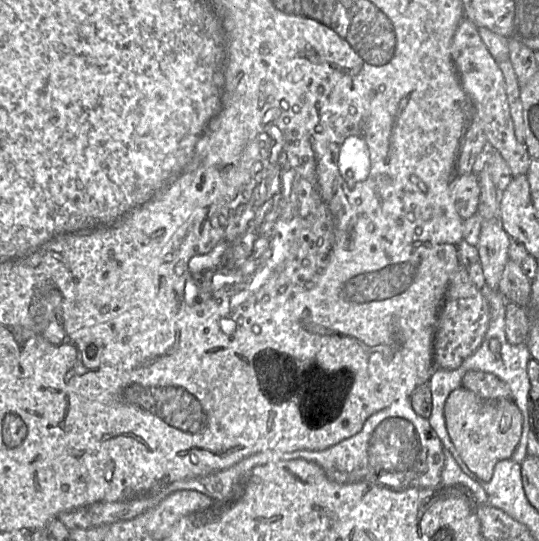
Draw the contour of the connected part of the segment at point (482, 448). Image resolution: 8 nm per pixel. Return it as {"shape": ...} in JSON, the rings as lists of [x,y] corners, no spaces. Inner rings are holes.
{"shape":[[[462,387],[449,394],[444,417],[451,442],[480,484],[491,479],[497,462],[511,459],[522,434],[522,415],[512,399],[486,400]]]}

